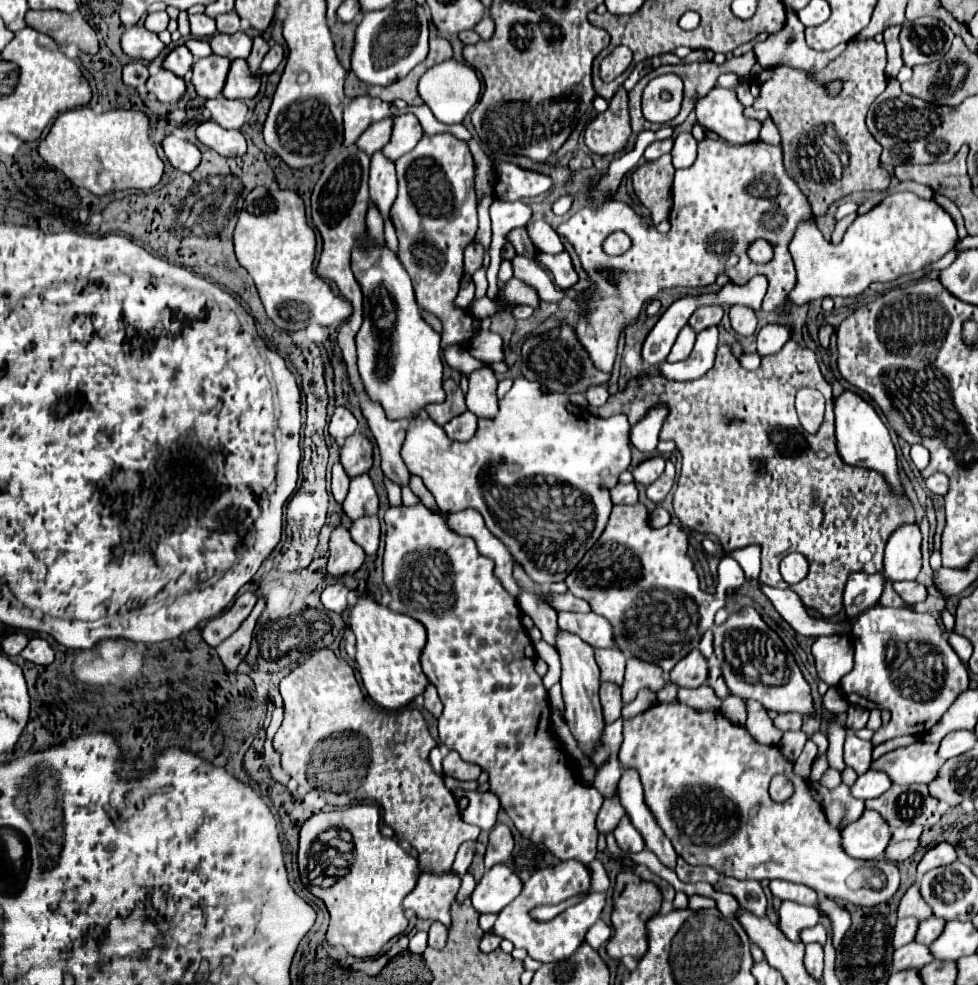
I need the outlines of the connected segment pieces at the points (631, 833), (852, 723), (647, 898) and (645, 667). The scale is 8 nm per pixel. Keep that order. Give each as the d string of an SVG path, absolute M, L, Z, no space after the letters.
M623 815L619 825L615 827L615 839L619 849L625 853L639 853L645 847L641 833L631 825L631 819L627 815Z
M851 705L847 711L846 727L859 730L866 726L869 719L869 711L859 706Z
M621 871L617 875L617 883L613 889L613 915L611 915L611 923L613 923L613 935L607 941L607 955L611 959L621 959L625 955L631 955L635 959L641 959L647 951L647 929L645 923L649 917L653 917L655 913L659 913L661 907L661 893L653 883L641 881L639 875L635 875L633 871Z
M629 657L627 671L625 671L625 683L621 687L623 691L623 703L631 703L641 689L651 689L659 693L665 685L663 669L655 663L645 663L635 657Z

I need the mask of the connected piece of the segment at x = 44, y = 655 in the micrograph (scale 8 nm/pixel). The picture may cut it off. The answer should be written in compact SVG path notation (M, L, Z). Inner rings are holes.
M33 637L33 639L29 639L27 647L21 651L21 657L31 663L37 663L37 665L49 665L49 663L53 663L55 655L45 639Z

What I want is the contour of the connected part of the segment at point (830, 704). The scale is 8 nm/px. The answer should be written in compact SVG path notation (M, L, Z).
M831 685L827 689L827 693L823 695L823 707L835 715L847 711L847 699L843 697L843 691L839 689L839 685Z

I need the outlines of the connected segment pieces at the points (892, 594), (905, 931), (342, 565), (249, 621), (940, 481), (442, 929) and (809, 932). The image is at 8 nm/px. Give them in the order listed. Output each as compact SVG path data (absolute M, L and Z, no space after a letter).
M887 581L887 583L885 583L885 589L880 597L878 604L884 607L906 607L906 603L901 599L901 597L899 597L899 595L893 589L892 581Z
M909 917L909 919L899 919L897 925L893 927L893 935L891 935L891 945L893 945L893 949L911 943L913 937L915 937L917 925L919 925L919 921L915 921L913 917Z
M337 527L331 533L329 549L331 549L331 555L327 563L327 573L333 577L353 575L355 571L361 569L365 561L365 551L351 541L349 531L343 527Z
M261 597L257 601L257 605L253 607L251 615L243 621L243 625L229 639L225 639L217 647L217 653L219 653L219 657L223 661L223 665L227 667L227 671L237 671L237 665L245 659L245 655L249 651L249 645L251 645L251 639L253 639L255 623L257 623L263 609L265 609L265 599Z
M933 473L931 477L925 479L925 483L927 483L927 487L929 487L933 493L937 493L937 495L945 495L947 489L949 489L947 475L943 475L943 473Z
M435 921L429 929L429 947L435 949L443 949L445 947L445 939L447 939L447 927L439 921Z
M817 923L815 927L805 929L805 931L801 933L801 941L803 941L803 943L809 943L809 941L819 941L821 945L825 945L825 937L827 937L827 933L825 933L825 929L823 929L823 925L821 925L821 923Z

